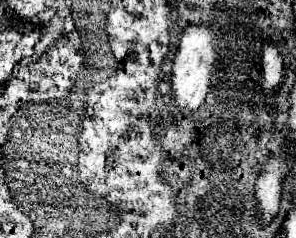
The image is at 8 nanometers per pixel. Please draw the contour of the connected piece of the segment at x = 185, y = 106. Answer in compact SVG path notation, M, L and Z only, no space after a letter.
M189 26L179 42L177 54L173 58L173 72L171 72L171 98L177 106L179 112L193 112L197 110L205 94L209 92L211 86L211 74L213 74L213 64L217 60L217 50L215 50L215 34L207 26Z

